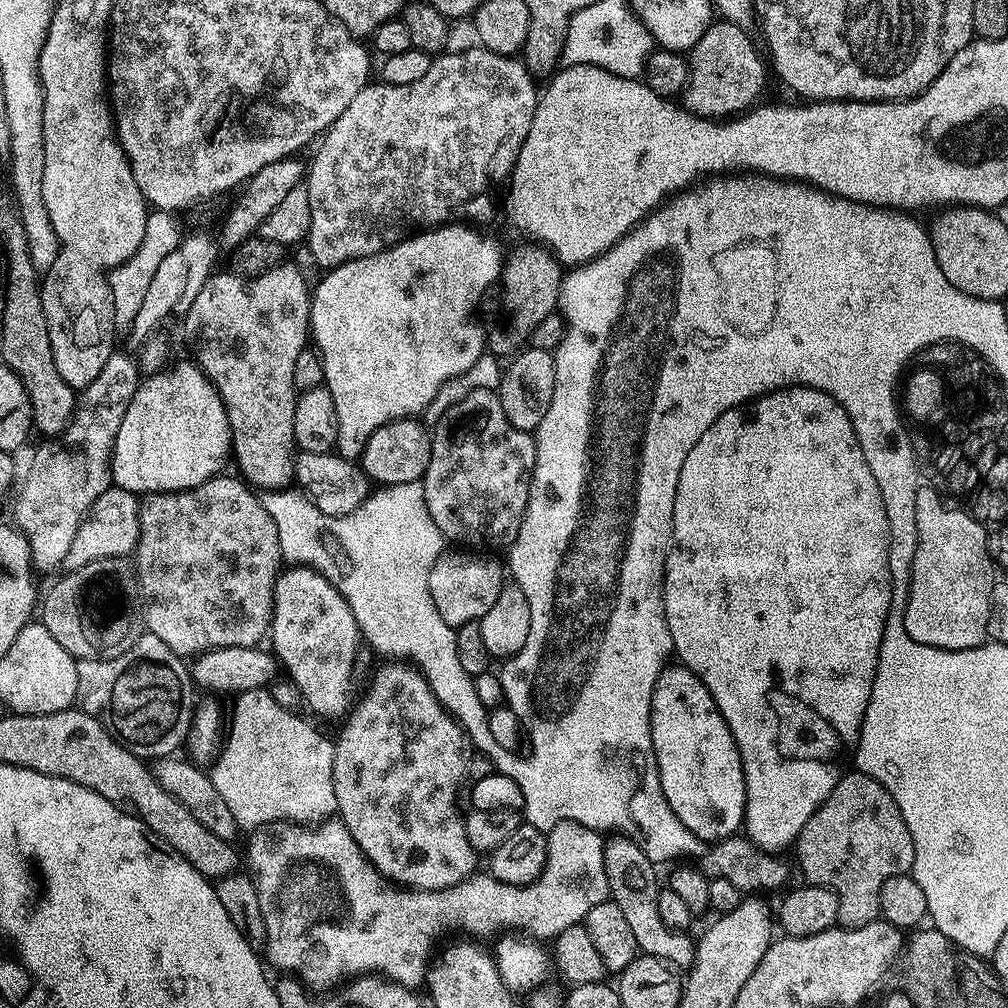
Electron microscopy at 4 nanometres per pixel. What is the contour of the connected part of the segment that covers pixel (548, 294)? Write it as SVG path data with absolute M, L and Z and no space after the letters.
M534 242L528 243L532 244L514 249L503 263L500 279L502 306L509 319L506 327L499 332L499 338L487 339L486 348L490 354L492 352L505 358L513 355L531 337L538 322L553 315L559 305L563 267L548 248Z

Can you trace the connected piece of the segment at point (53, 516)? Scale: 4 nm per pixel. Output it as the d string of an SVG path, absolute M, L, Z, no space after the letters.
M114 354L106 366L79 393L76 409L58 438L48 438L32 456L24 481L16 492L11 519L28 543L32 568L37 573L52 572L63 565L70 554L70 542L84 521L88 508L112 484L112 447L118 438L118 426L126 418L126 406L142 382L137 361Z

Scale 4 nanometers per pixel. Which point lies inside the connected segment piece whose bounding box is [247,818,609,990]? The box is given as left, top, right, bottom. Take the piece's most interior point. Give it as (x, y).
(330, 916)

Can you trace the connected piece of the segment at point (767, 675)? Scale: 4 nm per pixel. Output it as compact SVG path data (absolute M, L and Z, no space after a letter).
M803 386L780 388L776 392L767 392L766 395L759 396L756 400L749 400L746 404L739 404L736 408L726 410L726 414L722 414L718 418L718 422L714 422L714 426L710 426L710 430L706 430L706 434L702 434L702 438L698 438L694 450L690 450L690 454L686 454L686 462L682 462L682 474L678 474L678 490L674 494L673 545L668 549L668 561L664 567L664 613L670 630L675 659L680 659L677 661L683 667L691 670L706 686L706 690L710 690L726 726L730 726L730 734L734 738L734 742L738 746L738 754L742 758L742 770L746 782L742 828L747 839L751 840L761 852L780 854L783 853L783 848L791 849L795 845L796 835L802 830L802 826L806 826L806 822L810 822L810 818L818 810L821 802L828 797L830 790L834 790L834 786L846 771L844 763L847 760L849 763L850 757L856 751L856 743L860 741L862 718L866 714L866 706L870 702L870 694L874 686L874 674L878 670L878 654L882 646L884 623L892 605L892 575L888 561L888 542L888 523L886 522L886 506L882 506L882 490L878 490L878 482L874 479L874 473L870 471L870 465L866 462L866 454L858 442L858 434L846 414L846 410L842 410L842 406L838 402L834 402L834 398L830 398L830 394L817 388Z

